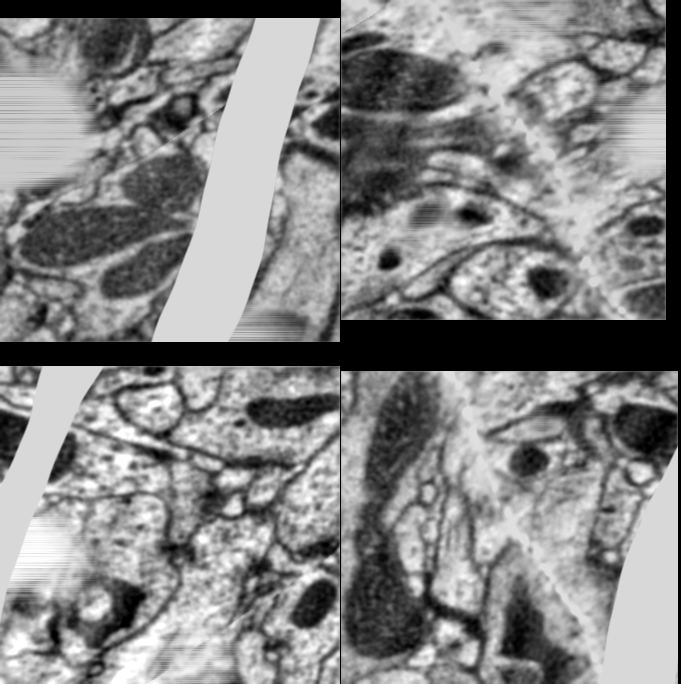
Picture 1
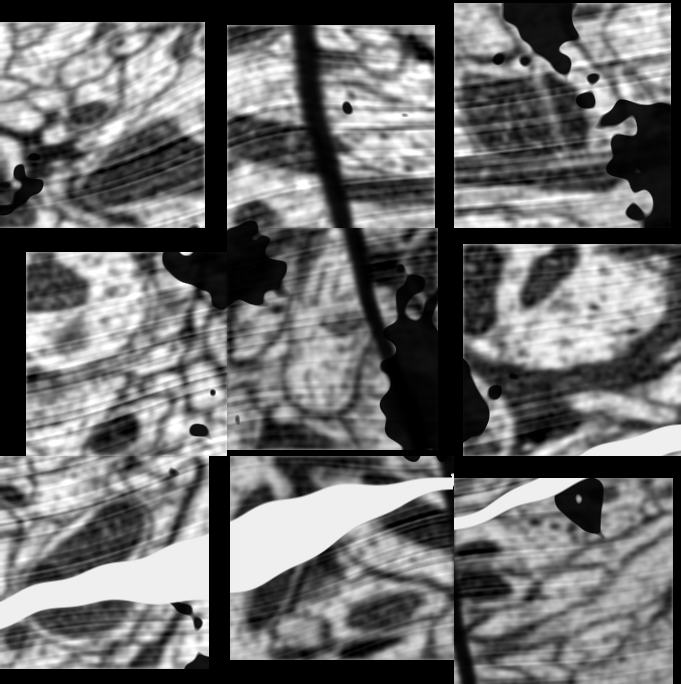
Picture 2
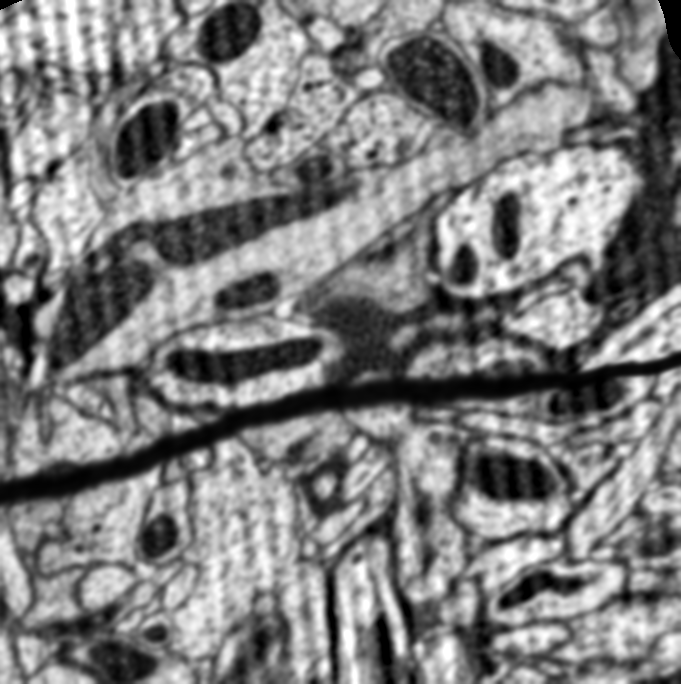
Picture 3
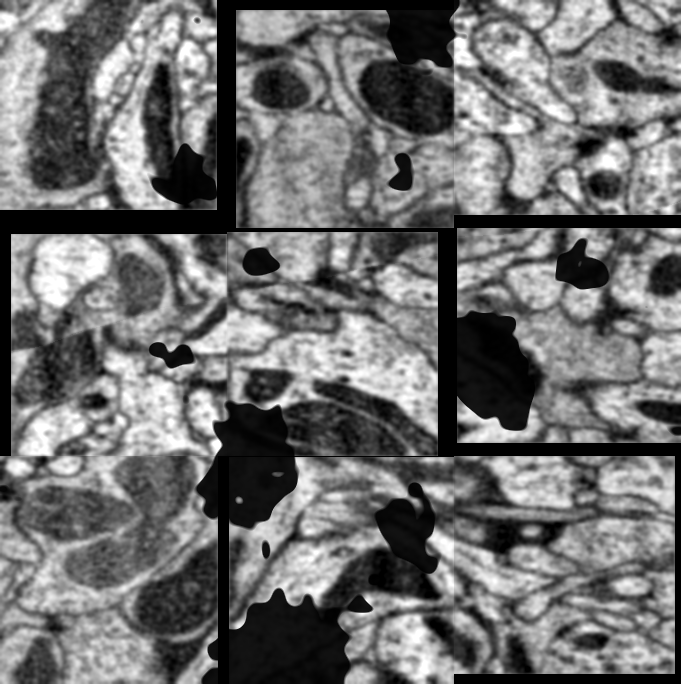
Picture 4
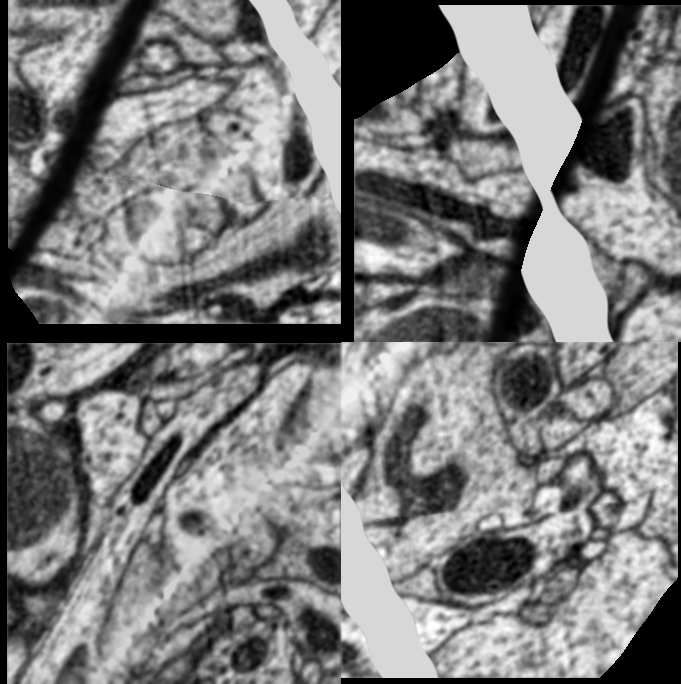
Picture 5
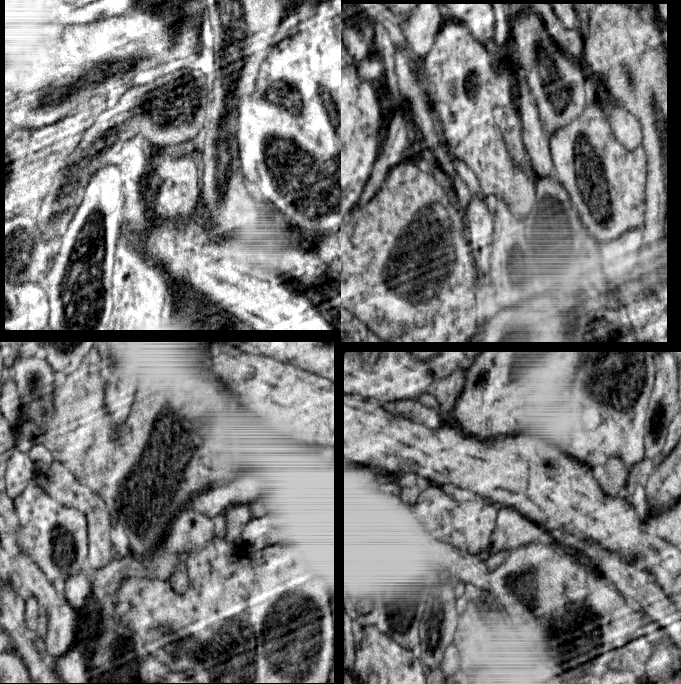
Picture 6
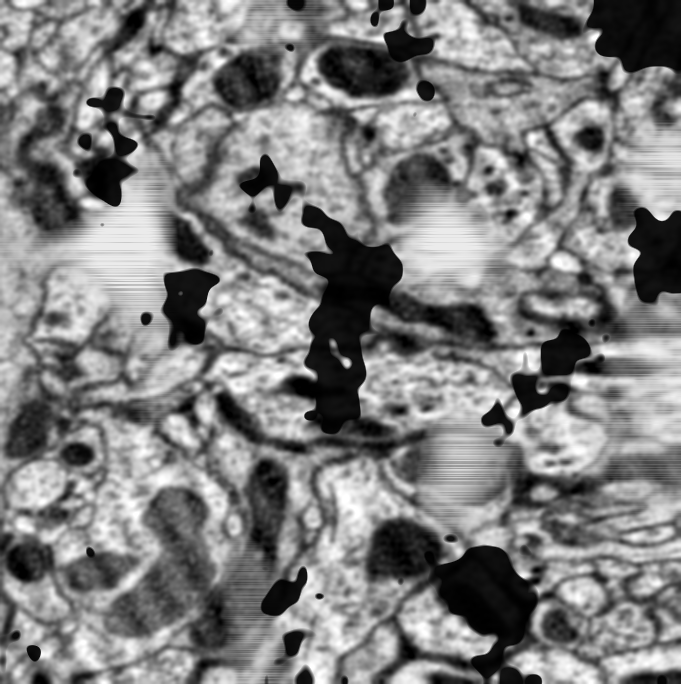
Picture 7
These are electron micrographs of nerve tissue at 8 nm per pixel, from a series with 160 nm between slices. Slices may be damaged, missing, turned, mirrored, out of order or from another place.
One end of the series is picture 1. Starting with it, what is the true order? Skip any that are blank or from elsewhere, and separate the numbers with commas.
1, 4, 7, 5, 3, 2, 6

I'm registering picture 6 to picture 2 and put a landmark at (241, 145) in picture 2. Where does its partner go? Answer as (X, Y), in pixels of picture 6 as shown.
(153, 409)

